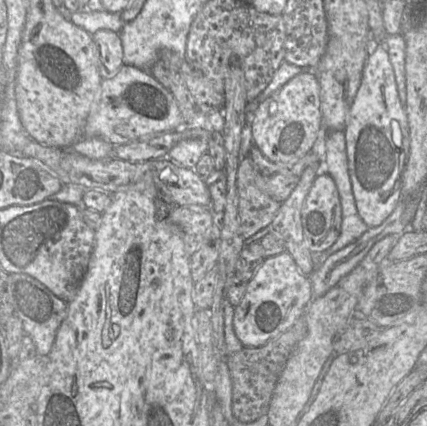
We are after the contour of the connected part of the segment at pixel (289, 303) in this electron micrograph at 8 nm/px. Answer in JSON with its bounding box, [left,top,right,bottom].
[234,253,312,347]

